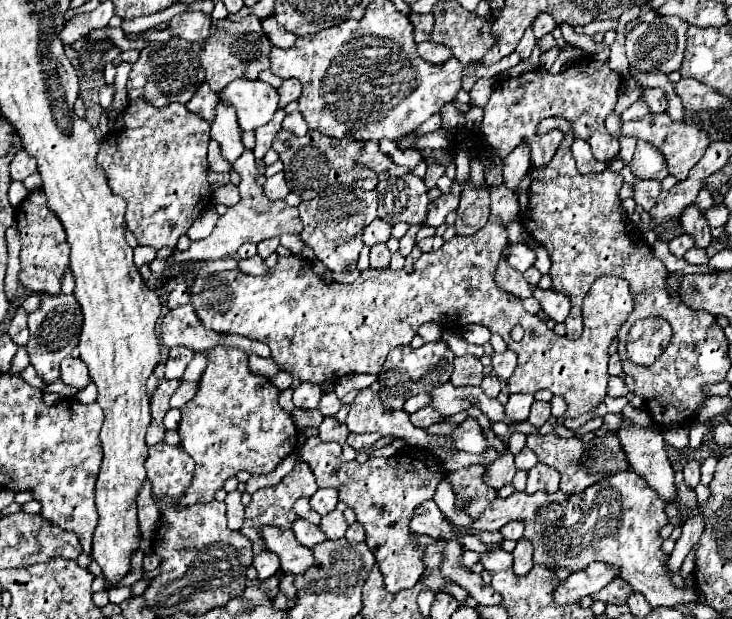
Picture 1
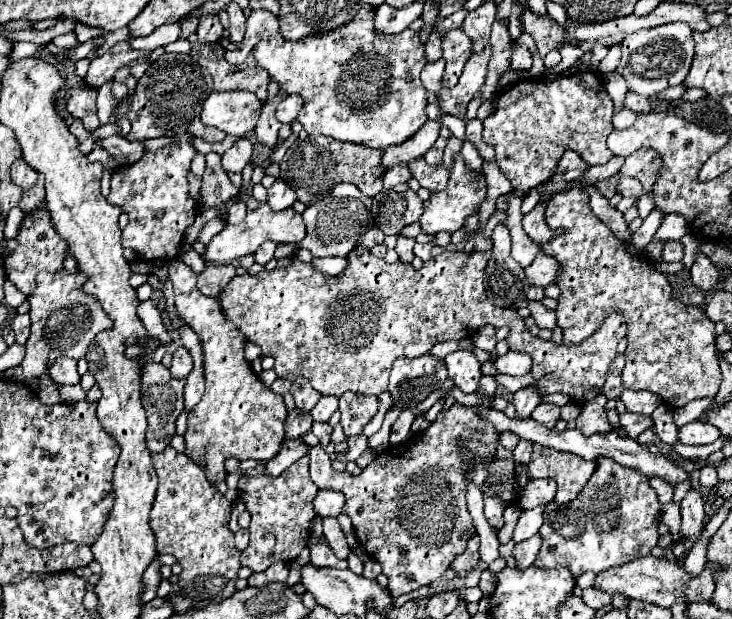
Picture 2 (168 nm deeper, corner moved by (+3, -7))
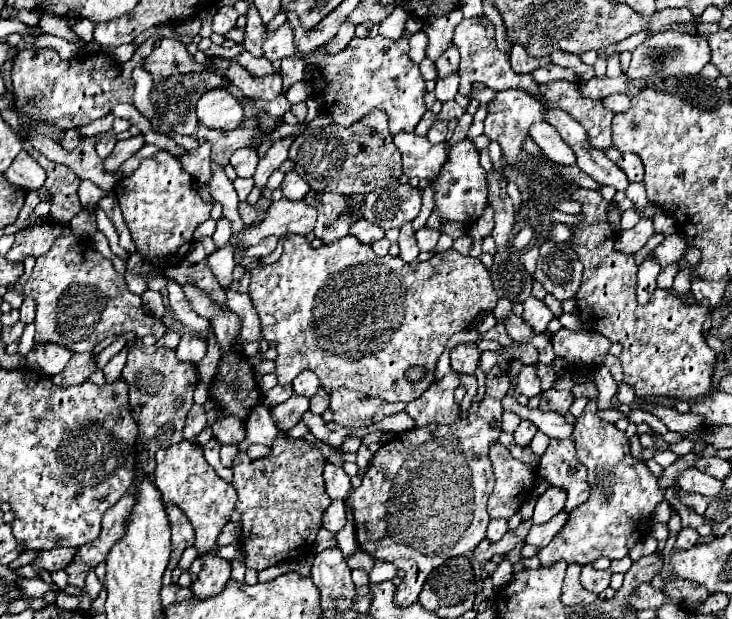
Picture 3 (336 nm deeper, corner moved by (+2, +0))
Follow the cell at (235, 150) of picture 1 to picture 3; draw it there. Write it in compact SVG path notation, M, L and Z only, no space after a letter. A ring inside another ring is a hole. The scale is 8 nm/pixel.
M244 147L240 151L234 151L230 165L236 169L238 177L252 177L258 165L258 155L250 147Z

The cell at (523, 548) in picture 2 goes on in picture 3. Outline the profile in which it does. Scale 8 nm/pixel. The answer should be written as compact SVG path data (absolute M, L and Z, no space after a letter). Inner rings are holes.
M562 511L562 513L554 515L548 523L532 525L532 529L530 529L528 537L526 537L526 543L528 543L528 545L536 545L536 547L542 549L542 547L546 547L546 545L552 541L552 537L554 537L566 523L568 523L568 515Z

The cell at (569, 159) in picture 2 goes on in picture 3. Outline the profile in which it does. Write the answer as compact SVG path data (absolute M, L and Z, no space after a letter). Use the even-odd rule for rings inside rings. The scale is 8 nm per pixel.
M544 121L534 123L530 127L528 135L534 139L534 143L542 149L542 153L550 161L560 163L560 165L574 165L576 163L576 157L574 157L572 149L564 143L564 139L560 139L560 133L552 125L548 125Z

